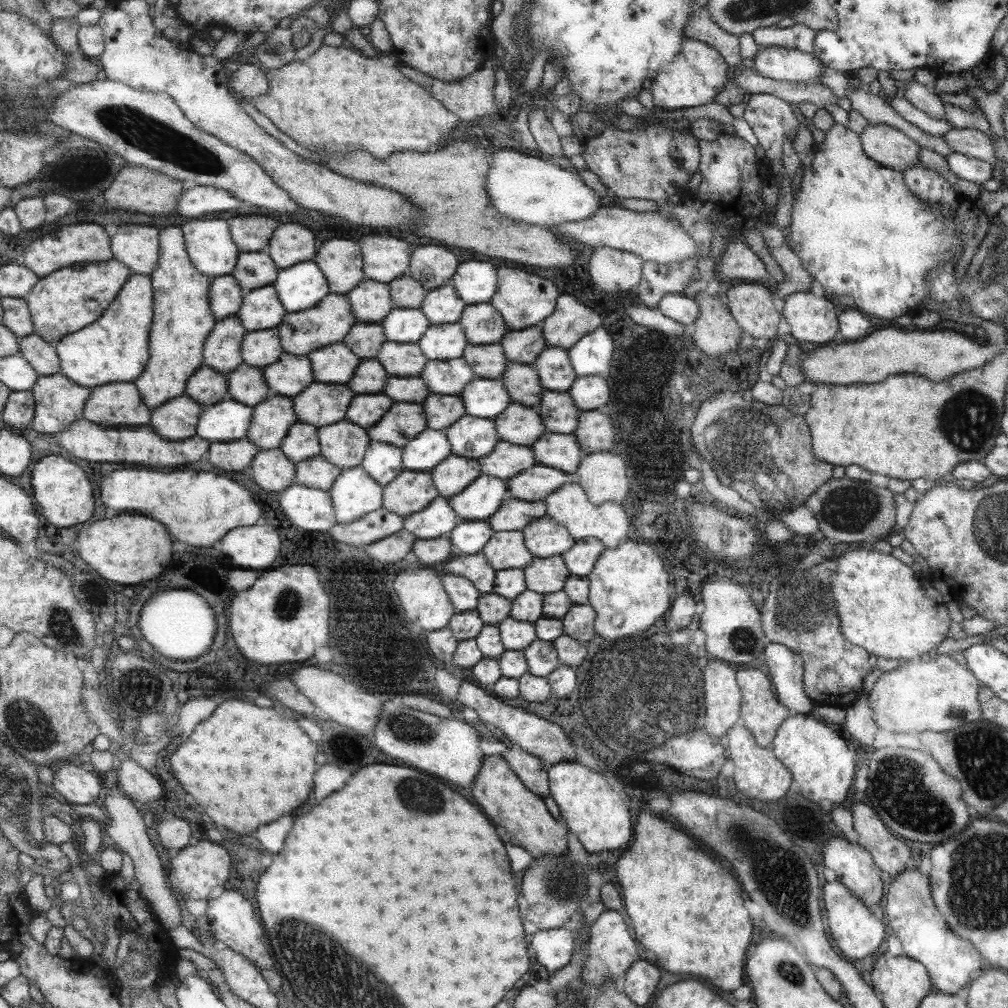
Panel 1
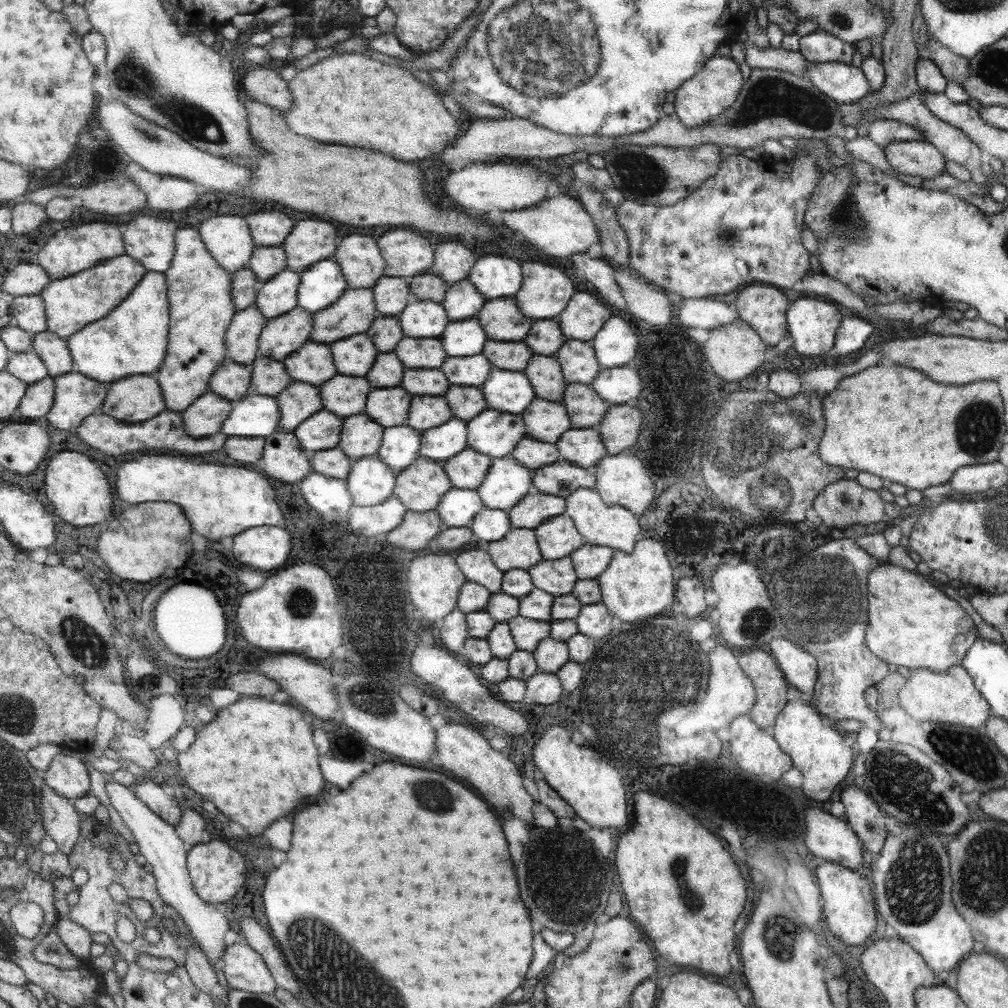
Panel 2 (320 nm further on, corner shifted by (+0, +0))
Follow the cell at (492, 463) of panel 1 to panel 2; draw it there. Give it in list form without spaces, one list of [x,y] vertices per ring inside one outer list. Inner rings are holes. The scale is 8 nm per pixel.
[[[528,436],[520,440],[509,456],[517,459],[521,466],[525,466],[525,469],[532,471],[553,464],[560,458],[555,444],[539,442],[538,440],[530,439]]]

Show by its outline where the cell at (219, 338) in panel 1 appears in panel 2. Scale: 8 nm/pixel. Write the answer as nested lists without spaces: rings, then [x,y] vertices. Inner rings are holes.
[[[256,304],[239,311],[226,338],[229,359],[251,367],[260,356],[261,335],[268,321]]]

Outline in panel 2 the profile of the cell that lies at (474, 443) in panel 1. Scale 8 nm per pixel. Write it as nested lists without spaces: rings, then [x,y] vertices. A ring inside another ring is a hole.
[[[486,408],[467,422],[468,448],[492,459],[507,457],[520,440],[527,436],[527,427],[520,414]]]

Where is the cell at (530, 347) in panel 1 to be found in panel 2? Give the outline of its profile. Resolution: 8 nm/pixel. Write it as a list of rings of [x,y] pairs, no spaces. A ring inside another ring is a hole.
[[[541,319],[532,321],[532,328],[523,342],[531,349],[532,354],[554,356],[566,341],[557,320]]]

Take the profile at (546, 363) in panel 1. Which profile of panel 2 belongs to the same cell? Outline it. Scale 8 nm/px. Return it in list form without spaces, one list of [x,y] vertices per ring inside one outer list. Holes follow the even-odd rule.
[[[569,340],[554,355],[564,371],[565,382],[589,384],[600,374],[600,363],[590,342]]]

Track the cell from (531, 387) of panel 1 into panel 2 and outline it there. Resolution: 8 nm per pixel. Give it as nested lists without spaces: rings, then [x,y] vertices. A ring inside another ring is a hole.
[[[532,354],[522,372],[532,383],[536,398],[559,403],[564,397],[564,388],[567,383],[564,379],[564,371],[561,370],[561,365],[555,356]]]

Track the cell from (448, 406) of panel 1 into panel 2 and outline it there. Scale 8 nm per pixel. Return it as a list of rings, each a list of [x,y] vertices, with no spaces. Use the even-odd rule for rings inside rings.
[[[450,385],[443,398],[448,402],[453,416],[464,420],[466,423],[487,408],[484,393],[478,387]]]

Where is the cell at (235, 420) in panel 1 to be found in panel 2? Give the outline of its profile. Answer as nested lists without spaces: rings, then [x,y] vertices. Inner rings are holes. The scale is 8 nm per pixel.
[[[249,394],[234,404],[222,431],[230,437],[269,438],[278,431],[282,412],[278,397]]]

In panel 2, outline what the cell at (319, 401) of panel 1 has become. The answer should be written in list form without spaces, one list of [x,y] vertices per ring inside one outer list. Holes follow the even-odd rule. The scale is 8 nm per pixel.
[[[338,374],[321,387],[325,409],[340,417],[365,413],[371,383],[367,377]]]

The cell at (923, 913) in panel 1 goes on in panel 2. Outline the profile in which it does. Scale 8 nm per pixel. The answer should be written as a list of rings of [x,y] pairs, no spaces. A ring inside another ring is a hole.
[[[901,826],[897,834],[889,834],[884,838],[885,850],[881,848],[879,856],[870,864],[871,882],[873,882],[873,894],[876,894],[877,912],[881,914],[883,922],[887,922],[895,934],[908,946],[913,946],[924,962],[935,974],[950,971],[955,964],[967,957],[971,950],[971,933],[967,922],[957,914],[957,910],[951,906],[951,876],[949,876],[949,860],[947,852],[939,840],[937,834],[929,834],[929,830],[915,828],[915,826]]]

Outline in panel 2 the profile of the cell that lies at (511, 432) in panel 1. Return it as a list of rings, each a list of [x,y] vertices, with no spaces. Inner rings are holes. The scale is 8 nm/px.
[[[535,398],[520,415],[524,418],[527,436],[539,442],[555,444],[566,430],[572,428],[568,411],[561,402]]]

